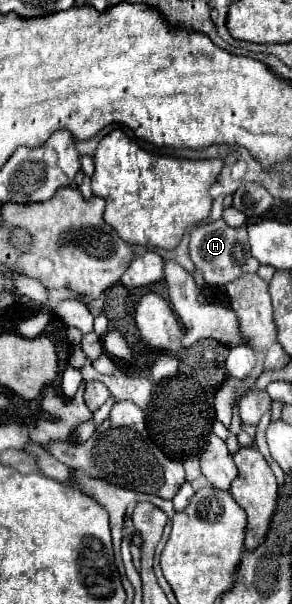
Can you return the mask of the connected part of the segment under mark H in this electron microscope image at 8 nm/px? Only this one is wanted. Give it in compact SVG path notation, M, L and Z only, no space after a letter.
M216 220L210 224L200 224L192 230L190 236L190 258L194 262L194 266L200 270L200 274L204 276L206 284L218 286L218 284L228 284L244 274L256 272L258 270L258 262L252 258L250 250L248 250L248 234L246 228L230 228L224 220Z

